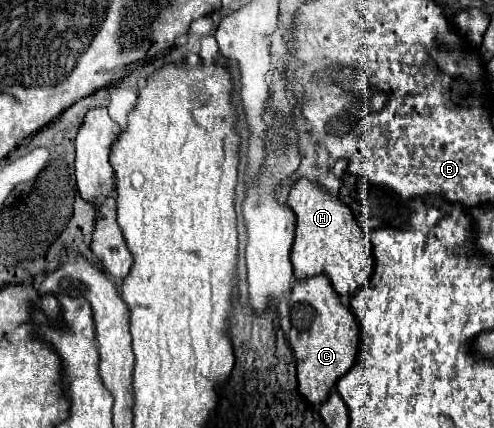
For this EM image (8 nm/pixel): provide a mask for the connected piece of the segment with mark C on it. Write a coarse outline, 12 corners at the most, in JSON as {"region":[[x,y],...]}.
{"region":[[327,276],[295,280],[289,344],[299,392],[323,404],[361,332]]}

